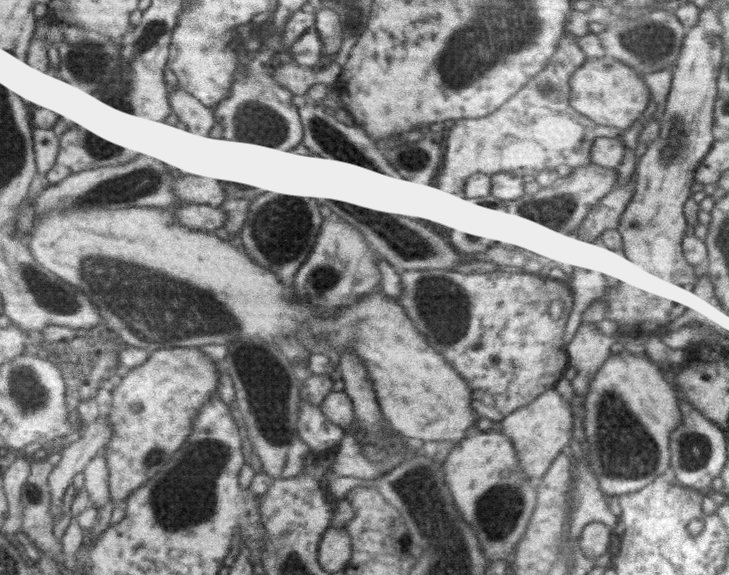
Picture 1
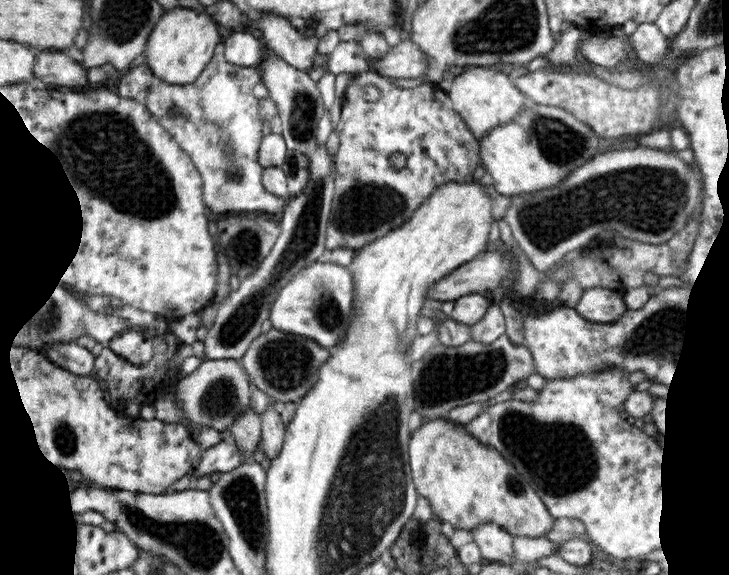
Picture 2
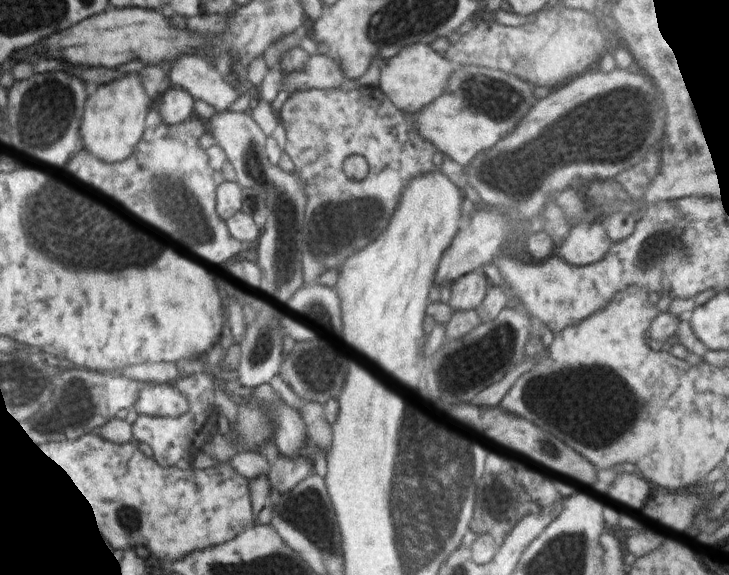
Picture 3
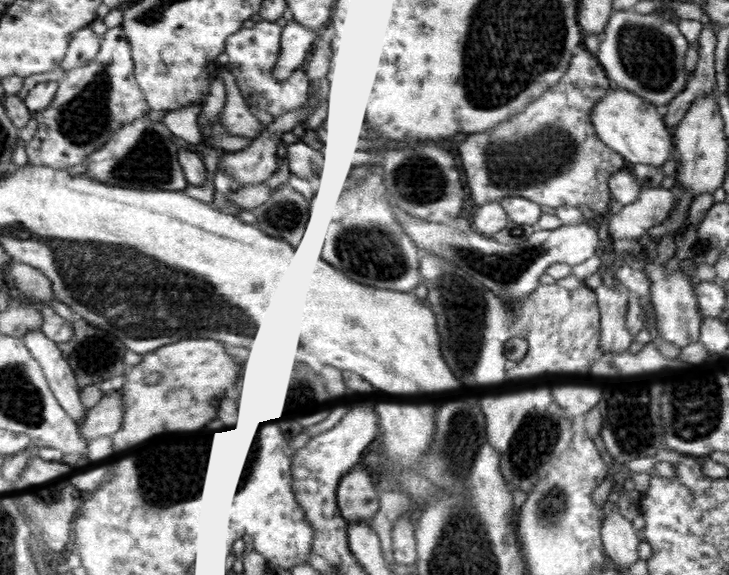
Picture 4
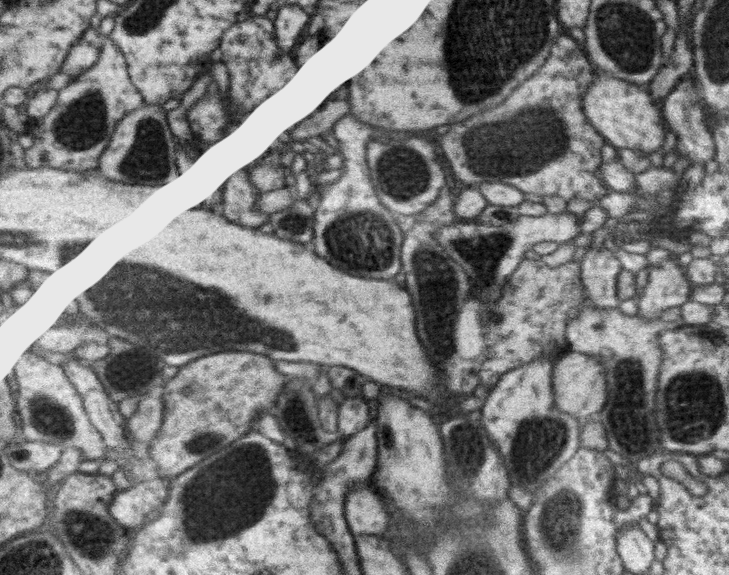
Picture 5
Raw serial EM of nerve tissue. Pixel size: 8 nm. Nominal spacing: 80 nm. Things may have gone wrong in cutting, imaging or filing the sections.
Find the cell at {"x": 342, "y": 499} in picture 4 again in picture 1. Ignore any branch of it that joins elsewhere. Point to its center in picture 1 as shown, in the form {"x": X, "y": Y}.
{"x": 336, "y": 548}

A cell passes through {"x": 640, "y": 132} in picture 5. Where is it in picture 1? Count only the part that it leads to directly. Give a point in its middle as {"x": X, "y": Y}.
{"x": 616, "y": 96}

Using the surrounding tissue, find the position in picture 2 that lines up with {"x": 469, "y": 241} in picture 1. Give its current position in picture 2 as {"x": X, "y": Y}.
{"x": 303, "y": 179}

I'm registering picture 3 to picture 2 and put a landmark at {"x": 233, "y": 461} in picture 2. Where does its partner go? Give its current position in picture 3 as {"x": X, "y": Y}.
{"x": 293, "y": 483}

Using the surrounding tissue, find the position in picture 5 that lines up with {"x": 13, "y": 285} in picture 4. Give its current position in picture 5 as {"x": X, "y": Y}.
{"x": 20, "y": 288}

